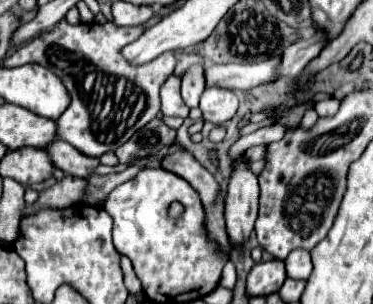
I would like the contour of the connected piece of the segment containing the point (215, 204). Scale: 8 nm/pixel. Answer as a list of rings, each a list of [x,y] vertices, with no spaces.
[[[181,149],[181,151],[167,155],[161,161],[161,167],[177,173],[179,177],[189,181],[199,191],[203,207],[207,211],[207,229],[211,231],[211,239],[219,241],[221,249],[229,255],[231,245],[229,245],[225,221],[223,221],[223,195],[219,193],[219,185],[213,179],[213,175],[187,149]]]

